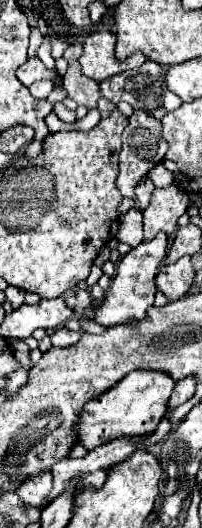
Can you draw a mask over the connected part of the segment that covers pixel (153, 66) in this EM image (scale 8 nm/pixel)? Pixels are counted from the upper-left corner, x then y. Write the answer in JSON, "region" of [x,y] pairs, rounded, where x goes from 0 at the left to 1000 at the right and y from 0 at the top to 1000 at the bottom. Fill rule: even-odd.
{"region":[[[728,114],[698,129],[619,133],[559,148],[500,152],[500,182],[540,186],[550,193],[619,189],[678,208],[718,205],[787,205],[787,182],[807,174],[807,152],[797,152],[807,125],[777,117]]]}

